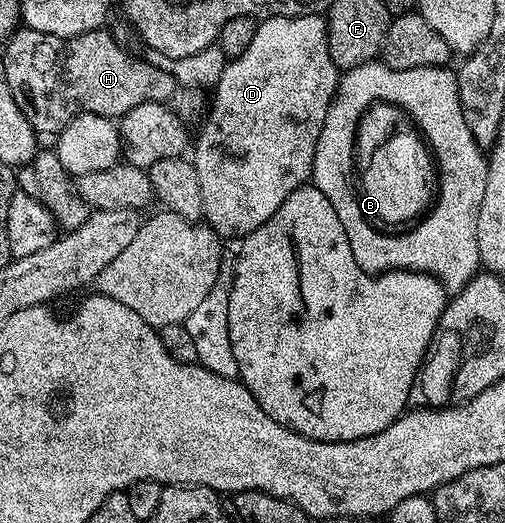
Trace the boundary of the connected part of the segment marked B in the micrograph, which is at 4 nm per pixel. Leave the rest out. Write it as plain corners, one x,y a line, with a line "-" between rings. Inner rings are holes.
370,63
346,69
340,74
337,94
329,104
323,131
319,131
311,181
319,191
323,191
323,195
327,195
331,207
335,207
335,215
339,215
339,223
343,223
347,243
351,243
351,255
355,255
355,263
359,263
363,271
374,275
391,269
430,273
450,294
458,293
479,272
481,265
477,224
479,207
483,207
483,191
487,191
488,174
489,162
481,146
475,143
471,127
467,127
459,99
457,74
452,68
432,65
392,69
383,63
-
377,97
405,103
405,107
413,111
413,117
427,131
439,161
425,161
415,139
399,137
399,157
397,147
387,145
381,151
371,151
365,167
349,169
349,165
353,165
349,151
355,119
359,111
363,111
365,103
371,103
371,99

